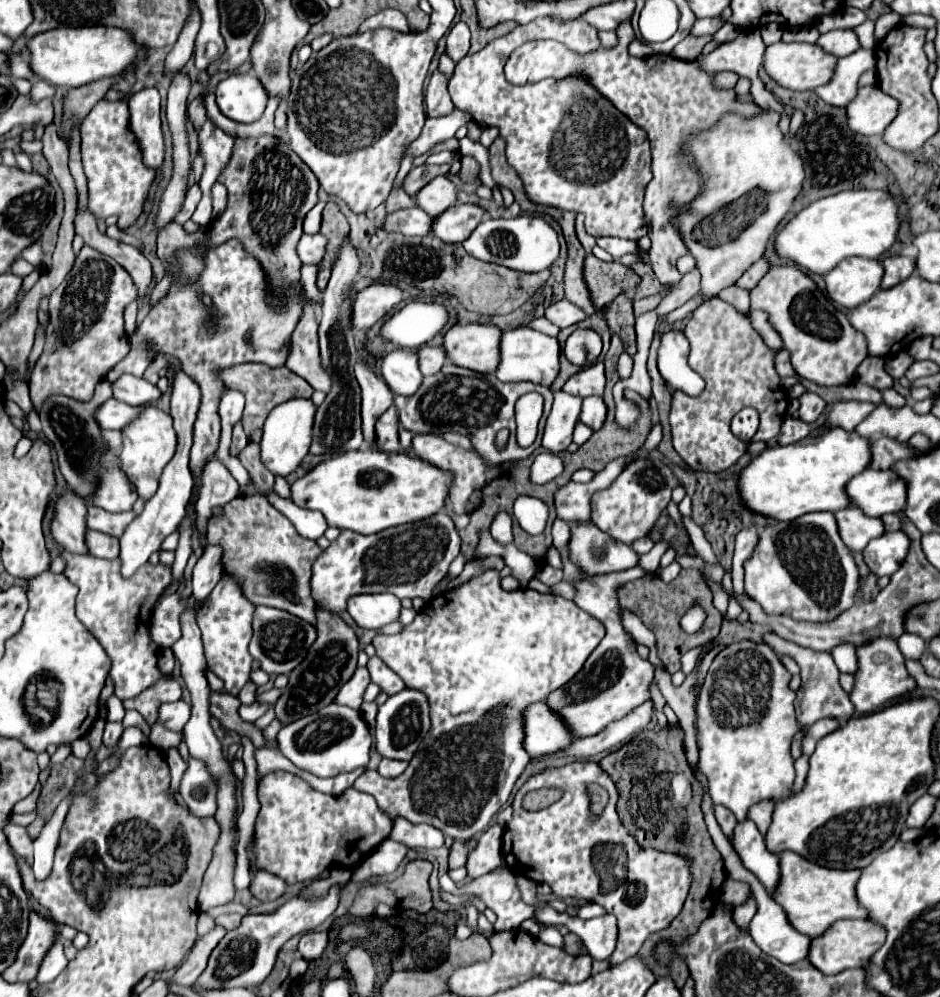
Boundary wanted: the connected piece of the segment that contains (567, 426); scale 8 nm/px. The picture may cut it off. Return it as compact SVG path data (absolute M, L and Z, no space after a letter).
M554 392L554 404L552 412L546 420L546 432L542 438L542 446L550 452L564 452L572 442L572 430L580 416L580 404L582 398L566 394L566 392Z

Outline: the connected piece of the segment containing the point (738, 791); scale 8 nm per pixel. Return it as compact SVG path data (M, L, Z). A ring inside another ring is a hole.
M738 640L720 650L706 674L698 696L698 748L700 748L700 772L708 778L710 796L716 804L734 812L738 822L748 818L750 806L762 800L790 798L794 786L794 760L790 756L790 744L800 730L794 710L796 694L788 690L792 674L784 668L780 656L764 642Z

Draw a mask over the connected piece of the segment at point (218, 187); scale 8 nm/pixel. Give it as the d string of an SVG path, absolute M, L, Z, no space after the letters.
M220 182L214 184L214 188L212 188L212 198L214 198L212 218L216 218L216 216L226 208L226 186L222 186Z

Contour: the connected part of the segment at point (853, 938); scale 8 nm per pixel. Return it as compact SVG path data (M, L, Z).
M840 920L830 930L826 930L820 938L812 940L808 960L824 974L838 974L846 968L866 968L878 946L886 940L886 930L878 926L878 922L868 920Z

